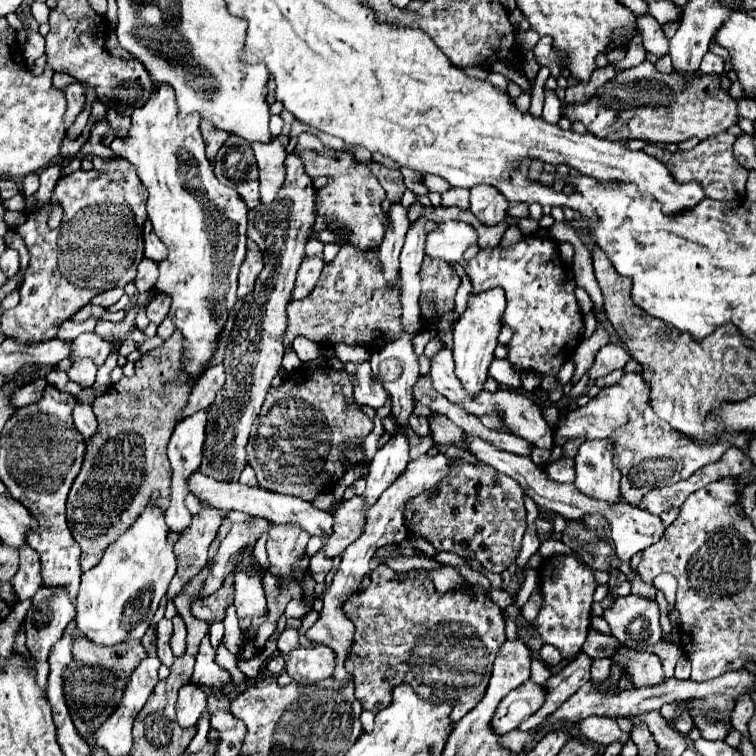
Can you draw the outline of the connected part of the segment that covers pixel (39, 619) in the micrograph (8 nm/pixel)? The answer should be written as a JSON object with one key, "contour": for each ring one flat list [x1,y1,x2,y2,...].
{"contour":[[40,587,40,591,32,597,32,611,28,611,28,619,26,619,26,637,28,637,28,649,30,655,36,659,36,683,40,683,40,689,46,689,46,679,50,673,48,667,48,653,54,647,56,641,62,639,62,633,66,629,68,623,72,623,76,619,76,609,70,603,68,595,64,595,64,591,54,593,50,587]]}

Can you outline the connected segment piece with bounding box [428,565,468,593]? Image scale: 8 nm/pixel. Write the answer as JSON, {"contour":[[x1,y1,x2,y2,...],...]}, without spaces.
{"contour":[[446,565,446,567,440,569,440,571,430,571,428,577,434,581,434,585,436,585,436,589,438,589,440,593,446,593,446,591,456,589,456,587,460,587,460,585,468,585,468,583,458,575,458,571,456,571,454,567,450,567,450,565]]}

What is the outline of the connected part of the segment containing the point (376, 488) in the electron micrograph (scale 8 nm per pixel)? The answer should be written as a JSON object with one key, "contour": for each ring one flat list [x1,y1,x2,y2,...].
{"contour":[[398,429,398,433,392,435,390,441,382,449,378,449,374,459,370,461,370,473,366,477,366,489,362,493,364,511,368,511,372,503,376,503,380,491,384,491,384,487,388,487,388,483,392,483,392,479,396,479,396,475,404,471,408,461,408,439,404,431]]}

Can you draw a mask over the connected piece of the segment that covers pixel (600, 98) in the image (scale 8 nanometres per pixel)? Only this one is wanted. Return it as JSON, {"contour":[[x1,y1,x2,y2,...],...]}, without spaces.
{"contour":[[650,61,620,71,614,79,598,89,598,93,582,105,564,105,570,121,580,121,586,129,610,141,642,139,648,143,682,143,692,137,700,141,724,133,738,123,736,101,720,87,718,75,664,75]]}

